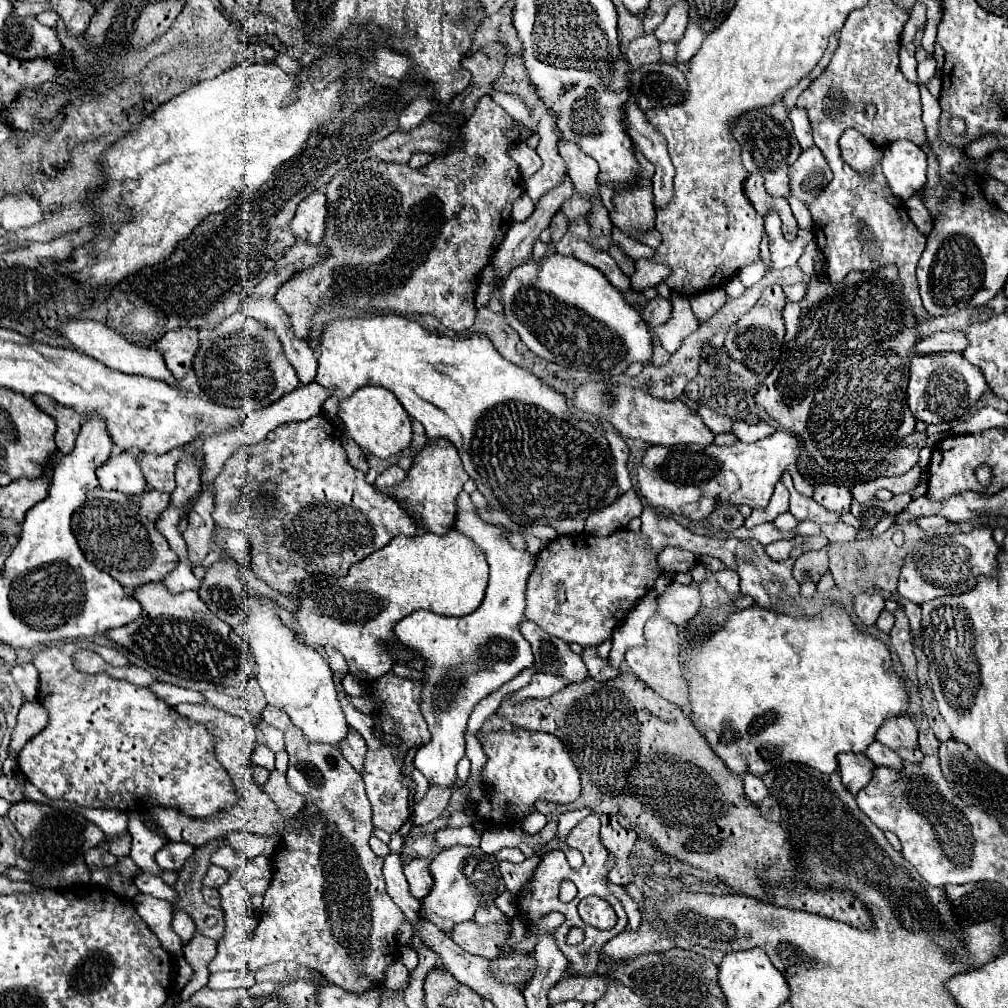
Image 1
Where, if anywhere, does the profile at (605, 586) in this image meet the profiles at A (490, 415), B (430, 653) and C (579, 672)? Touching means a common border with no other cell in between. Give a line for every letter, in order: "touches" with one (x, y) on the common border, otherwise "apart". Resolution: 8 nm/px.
A: touches (570, 534)
B: touches (526, 588)
C: touches (547, 631)

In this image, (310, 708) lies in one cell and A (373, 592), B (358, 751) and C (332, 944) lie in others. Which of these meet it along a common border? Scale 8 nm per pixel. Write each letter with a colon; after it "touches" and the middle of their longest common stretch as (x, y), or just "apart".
A: touches (301, 643)
B: touches (346, 737)
C: touches (299, 727)

